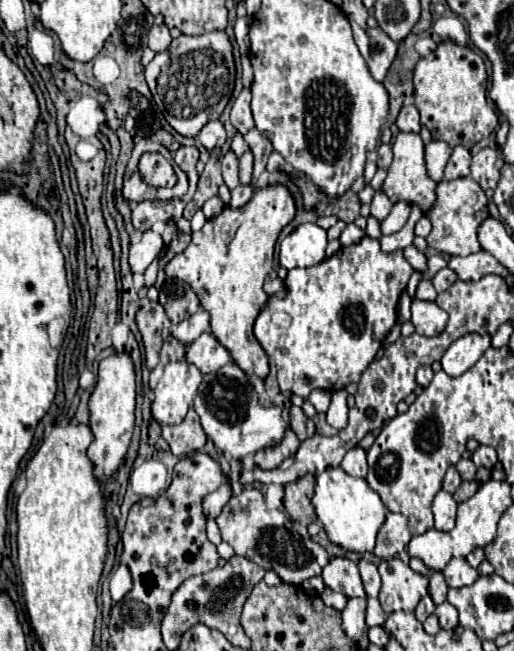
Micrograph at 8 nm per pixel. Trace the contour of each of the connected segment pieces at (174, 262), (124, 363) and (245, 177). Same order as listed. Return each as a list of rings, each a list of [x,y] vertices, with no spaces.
[[[281,183],[267,185],[263,189],[257,189],[251,197],[251,201],[239,209],[225,207],[217,217],[209,219],[201,231],[193,233],[191,243],[183,253],[177,253],[167,265],[165,273],[169,277],[177,277],[191,285],[191,289],[197,293],[203,309],[211,315],[211,331],[217,337],[217,341],[231,353],[233,361],[247,373],[255,373],[259,379],[265,379],[269,373],[267,353],[261,347],[261,343],[253,335],[253,323],[261,309],[267,303],[267,293],[263,291],[263,283],[271,271],[273,265],[273,249],[277,243],[277,237],[285,225],[289,225],[295,217],[295,199],[289,193],[289,189]]]
[[[127,351],[123,353],[113,353],[111,357],[105,357],[99,363],[99,375],[97,375],[97,385],[91,393],[89,399],[89,411],[91,411],[91,419],[89,419],[89,427],[93,429],[95,441],[89,445],[89,459],[95,465],[95,477],[105,483],[121,465],[131,435],[133,435],[133,427],[135,427],[135,367],[133,367],[133,359]]]
[[[247,149],[239,157],[239,179],[241,179],[241,183],[251,183],[251,173],[253,173],[253,153]]]

